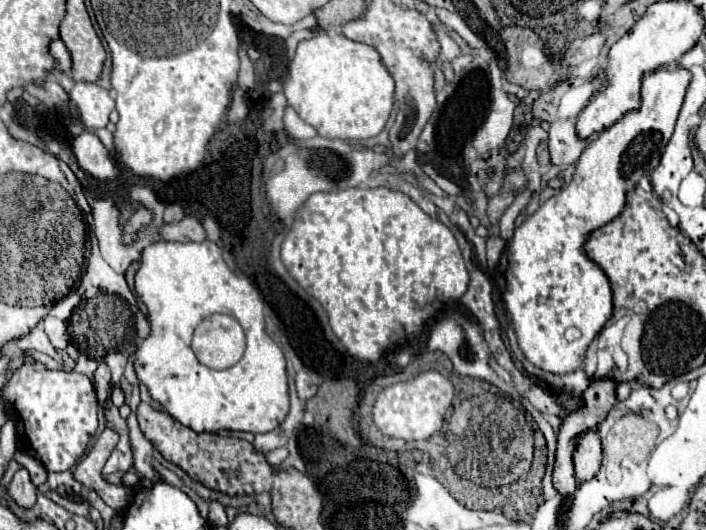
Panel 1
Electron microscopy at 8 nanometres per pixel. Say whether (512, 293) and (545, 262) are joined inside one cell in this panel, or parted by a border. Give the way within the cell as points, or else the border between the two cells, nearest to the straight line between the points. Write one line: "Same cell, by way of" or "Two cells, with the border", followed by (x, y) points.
Same cell, by way of (520, 293)

